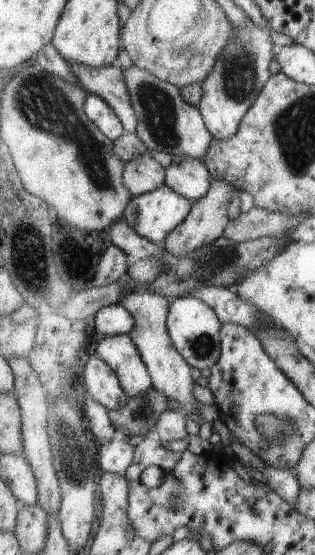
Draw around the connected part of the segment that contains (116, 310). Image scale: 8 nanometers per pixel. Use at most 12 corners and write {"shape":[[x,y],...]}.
{"shape":[[121,302],[93,317],[103,336],[130,335],[133,314]]}

